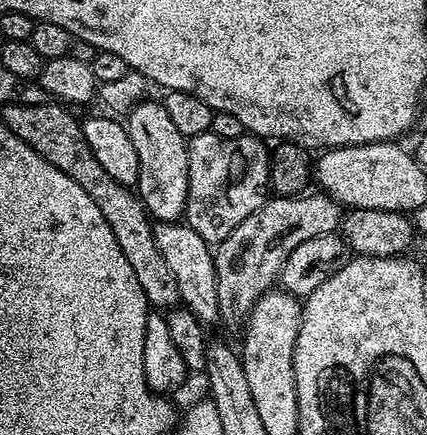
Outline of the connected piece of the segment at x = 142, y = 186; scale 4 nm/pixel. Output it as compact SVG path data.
M146 99L127 115L127 128L135 152L139 155L139 179L135 192L154 222L181 221L185 216L185 204L189 194L187 179L187 151L189 143L175 127L160 100Z

